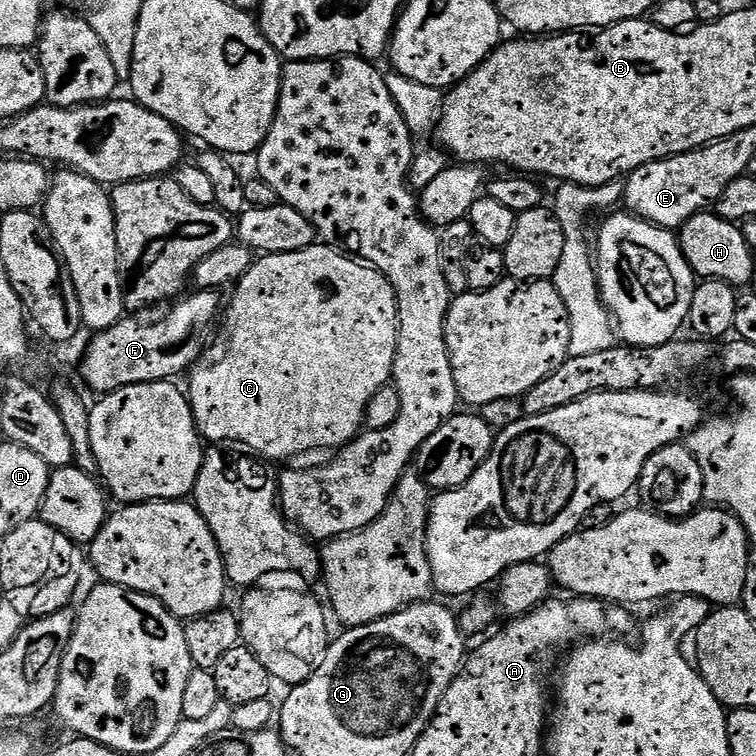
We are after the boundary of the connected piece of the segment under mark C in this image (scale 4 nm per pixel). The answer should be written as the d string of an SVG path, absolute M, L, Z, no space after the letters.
M317 242L313 244L312 247L307 248L306 250L298 250L294 254L273 252L271 254L261 255L259 259L253 263L252 269L240 279L239 284L235 285L233 292L236 293L232 296L232 305L230 305L229 308L227 305L226 308L226 316L228 312L228 328L232 331L232 341L228 344L228 353L226 353L217 364L212 364L209 368L197 367L195 369L197 372L194 373L195 371L193 371L191 373L191 376L193 375L192 381L190 381L189 384L186 384L186 395L188 401L192 403L192 413L196 419L197 432L200 433L205 441L212 440L208 442L211 442L216 446L224 446L224 443L226 443L227 440L232 444L241 444L241 446L244 447L241 449L247 450L249 453L255 454L257 457L263 458L268 462L273 462L272 460L292 460L295 456L302 455L303 452L314 451L315 448L333 448L333 450L339 450L351 444L357 436L361 435L362 429L365 427L368 408L371 406L372 399L380 390L389 387L390 381L392 380L392 367L396 361L396 341L400 339L400 315L396 309L396 295L387 278L385 278L382 273L376 271L375 268L361 262L359 259L353 258L353 260L351 260L350 257L343 256L340 252L335 252L335 250L332 249L332 246L329 246L327 243Z

